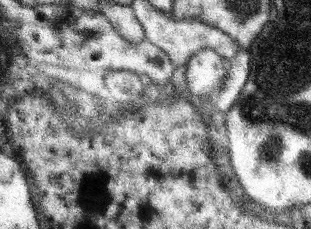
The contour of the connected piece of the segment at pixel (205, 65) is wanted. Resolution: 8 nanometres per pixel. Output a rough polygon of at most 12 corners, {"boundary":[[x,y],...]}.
{"boundary":[[199,49],[186,65],[190,95],[206,99],[227,76],[226,59]]}

